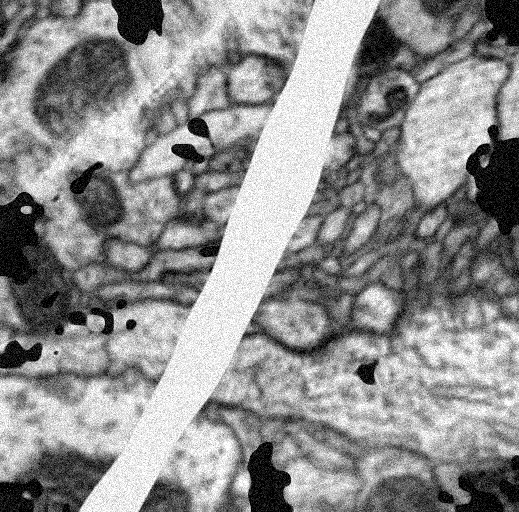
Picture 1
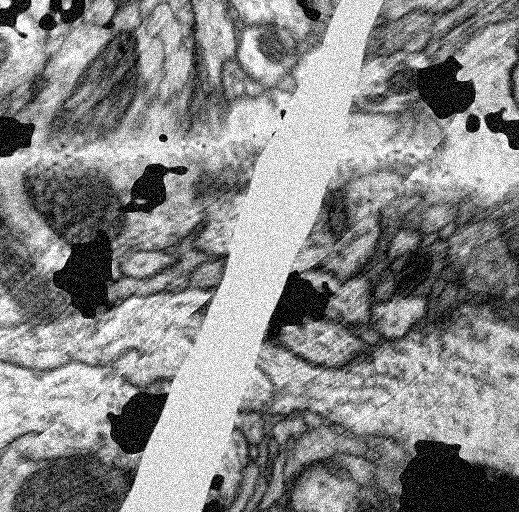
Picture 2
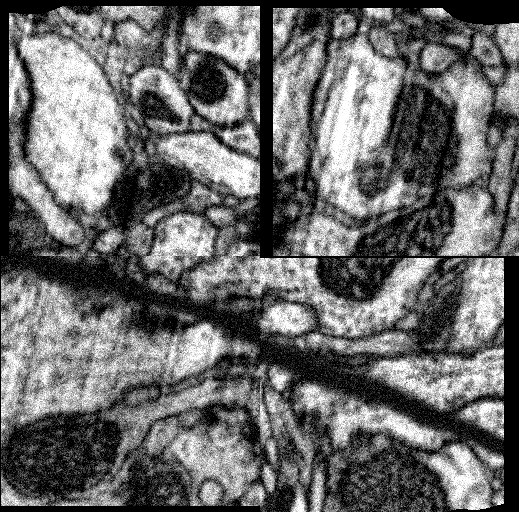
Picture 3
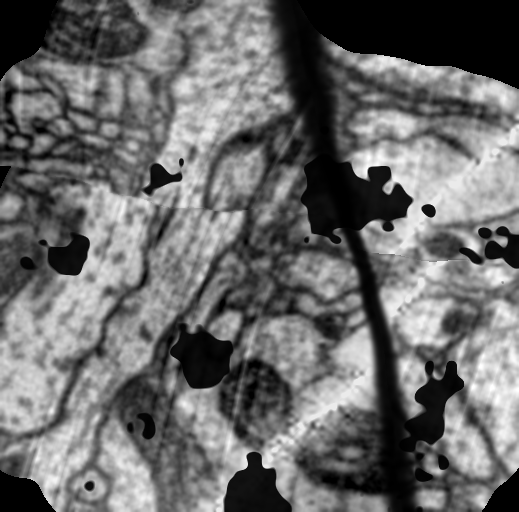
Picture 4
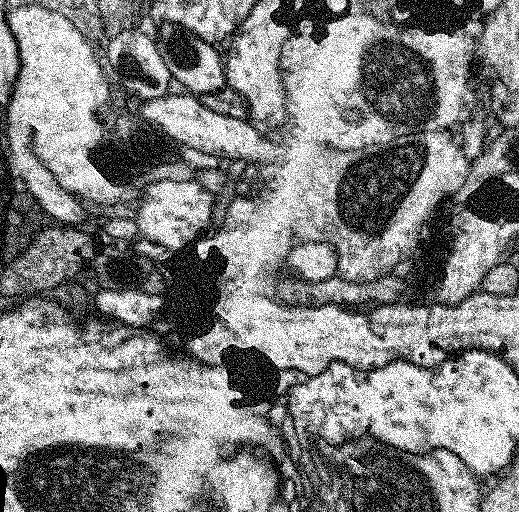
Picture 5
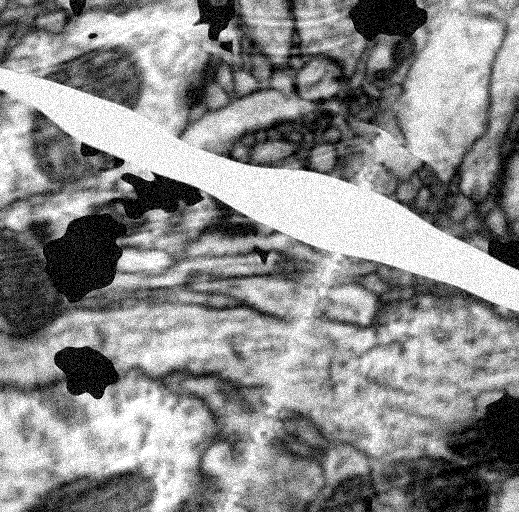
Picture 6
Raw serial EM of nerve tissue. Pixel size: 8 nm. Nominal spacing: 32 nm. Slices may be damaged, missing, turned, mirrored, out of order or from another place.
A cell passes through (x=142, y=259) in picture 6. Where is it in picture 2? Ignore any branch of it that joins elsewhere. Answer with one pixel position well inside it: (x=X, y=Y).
(x=146, y=263)

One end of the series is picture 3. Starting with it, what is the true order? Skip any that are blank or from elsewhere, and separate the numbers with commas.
3, 5, 2, 4, 1, 6

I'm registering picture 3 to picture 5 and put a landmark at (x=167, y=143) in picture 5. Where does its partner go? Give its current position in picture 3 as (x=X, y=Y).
(x=181, y=178)

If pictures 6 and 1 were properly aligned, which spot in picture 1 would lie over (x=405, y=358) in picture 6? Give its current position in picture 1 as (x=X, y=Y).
(x=428, y=364)

